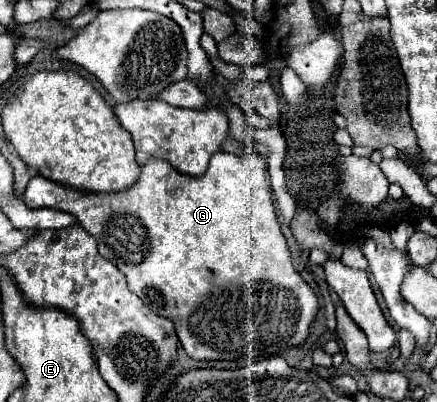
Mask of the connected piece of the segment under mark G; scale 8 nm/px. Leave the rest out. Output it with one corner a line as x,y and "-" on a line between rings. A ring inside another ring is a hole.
217,151
211,155
209,161
209,169
205,171
205,175
201,177
193,177
193,175
185,175
179,173
177,169
173,169
167,161
163,159
149,159
143,167
141,167
141,175
139,179
123,189
123,191
113,191
113,193
89,193
89,191
77,191
77,189
69,189
61,183
53,183
51,179
45,179
41,175
33,177
29,181
29,187
23,193
23,199
27,203
27,207
53,207
59,211
67,211
71,215
77,217
79,225
85,227
87,233
91,233
99,245
101,245
101,255
105,259
109,259
111,263
115,263
119,267
119,271
127,277
127,285
133,293
137,293
141,297
143,303
147,303
147,307
151,305
151,311
155,311
157,315
163,315
167,319
171,319
175,323
175,331
177,337
185,349
185,353
191,359
197,361
213,361
213,359
229,359
229,361
249,361
249,359
265,359
271,357
275,351
283,349
283,347
291,347
291,345
301,345
307,335
309,335
309,327
317,315
319,303
317,297
313,293
313,289
303,281
303,277
297,273
297,269
293,267
289,249
287,249
287,241
281,233
277,215
275,215
275,207
273,207
273,199
271,199
271,189
267,183
267,169
265,169
265,157
259,153
249,153
249,155
233,155
233,153
225,153
225,151

